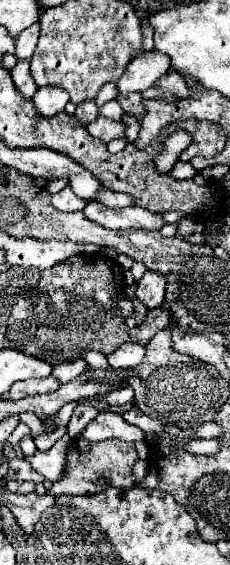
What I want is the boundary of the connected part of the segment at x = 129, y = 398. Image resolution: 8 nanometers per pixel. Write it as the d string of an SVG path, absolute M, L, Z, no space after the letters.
M119 388L119 390L113 390L105 396L99 396L99 400L107 402L107 404L115 404L115 406L123 406L123 404L129 404L134 400L134 391L131 388Z

